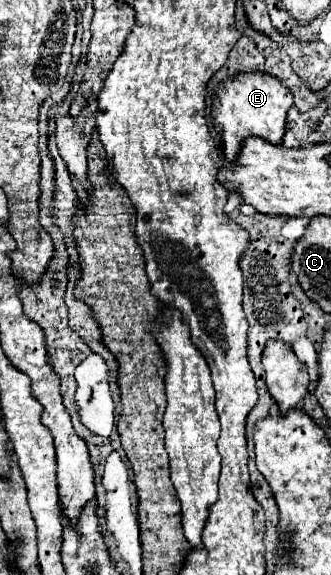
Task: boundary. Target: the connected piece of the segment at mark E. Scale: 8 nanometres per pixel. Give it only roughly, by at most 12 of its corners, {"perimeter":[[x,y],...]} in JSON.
{"perimeter":[[251,71],[223,81],[213,119],[235,161],[251,135],[281,145],[291,91]]}

